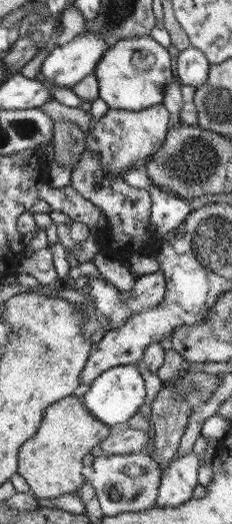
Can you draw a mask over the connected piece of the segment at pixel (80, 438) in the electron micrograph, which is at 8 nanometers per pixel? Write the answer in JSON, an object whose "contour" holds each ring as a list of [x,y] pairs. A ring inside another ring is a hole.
{"contour":[[[65,397],[55,405],[49,405],[41,427],[35,437],[25,441],[19,451],[19,469],[17,473],[27,481],[31,495],[37,499],[69,499],[83,485],[83,465],[81,459],[85,453],[97,451],[97,447],[113,433],[115,429],[97,419],[83,399]]]}

